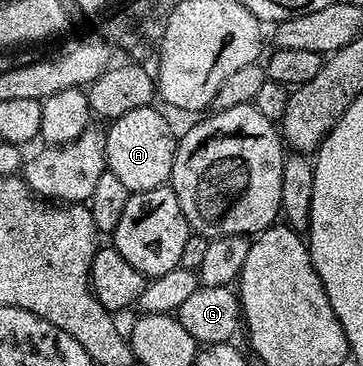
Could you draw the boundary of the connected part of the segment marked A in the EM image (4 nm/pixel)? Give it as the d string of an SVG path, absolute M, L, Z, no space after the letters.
M154 105L133 108L106 127L105 152L107 169L118 176L132 192L168 185L175 159L177 134L171 131L167 118Z

